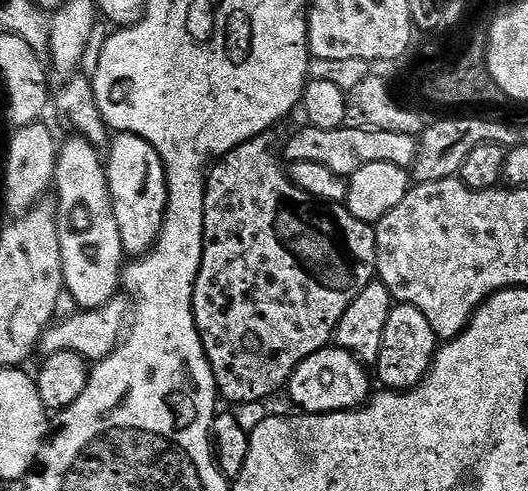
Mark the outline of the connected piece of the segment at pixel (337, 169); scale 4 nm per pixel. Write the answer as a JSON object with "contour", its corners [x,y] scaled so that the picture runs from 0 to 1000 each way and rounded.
{"contour":[[[581,255],[572,259],[551,281],[540,287],[540,320],[545,330],[608,332],[608,340],[623,340],[631,356],[661,365],[684,340],[699,332],[744,332],[744,340],[784,346],[794,289],[788,273],[759,267],[706,267],[684,259],[650,255],[642,263],[610,263]]]}

